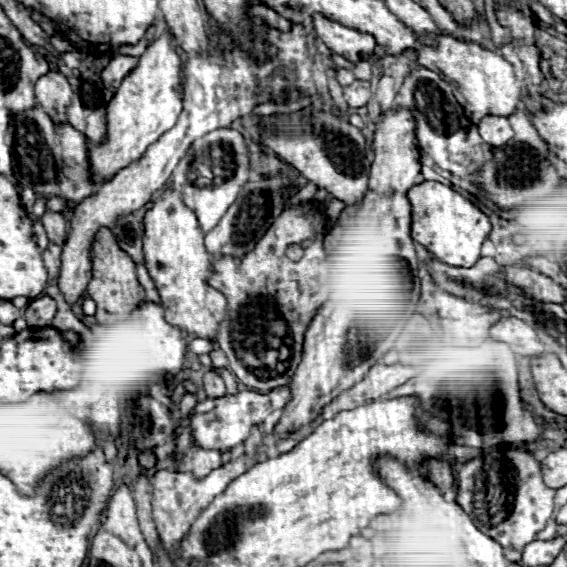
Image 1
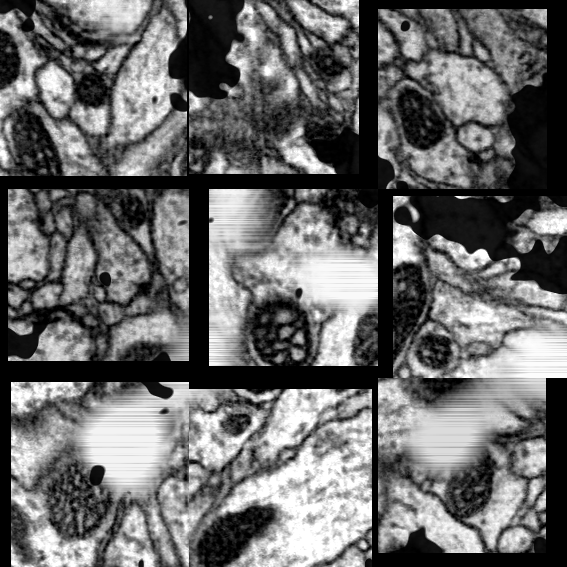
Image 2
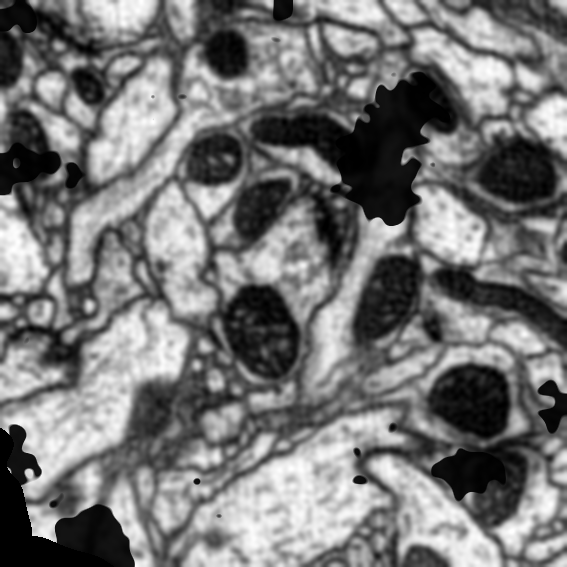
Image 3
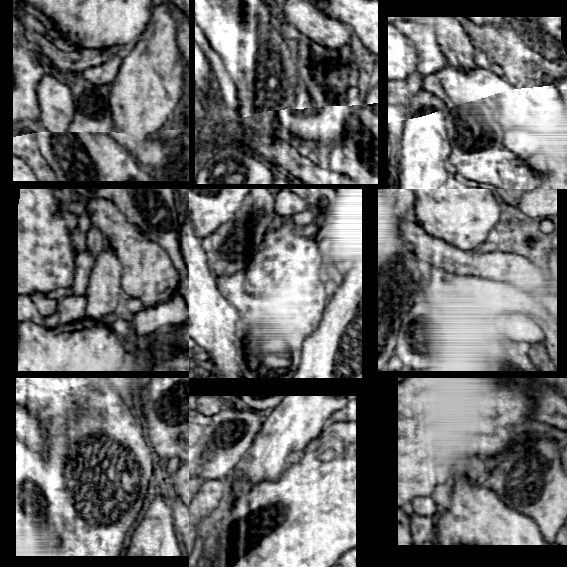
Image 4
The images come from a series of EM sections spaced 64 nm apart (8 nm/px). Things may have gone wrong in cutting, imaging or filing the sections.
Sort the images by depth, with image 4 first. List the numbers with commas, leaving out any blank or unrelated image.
4, 2, 1, 3

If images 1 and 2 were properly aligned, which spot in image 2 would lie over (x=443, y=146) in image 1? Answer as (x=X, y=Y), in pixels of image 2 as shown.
(x=423, y=154)

